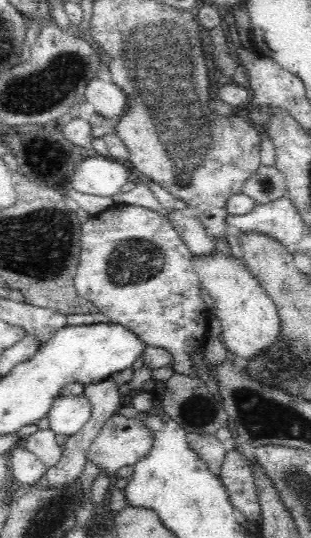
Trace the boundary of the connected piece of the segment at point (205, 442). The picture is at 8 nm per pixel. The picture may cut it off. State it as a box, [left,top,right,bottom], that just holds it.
[187,433,229,477]

